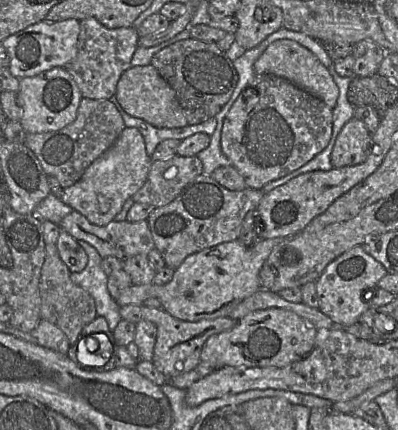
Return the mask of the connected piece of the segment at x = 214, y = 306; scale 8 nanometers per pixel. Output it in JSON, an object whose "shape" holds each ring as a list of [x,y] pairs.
{"shape":[[[284,239],[261,240],[251,247],[234,240],[205,248],[187,256],[167,284],[133,284],[124,289],[115,301],[123,307],[128,304],[141,305],[148,298],[156,297],[170,315],[189,322],[228,317],[241,301],[261,290],[259,272],[273,248]]]}

